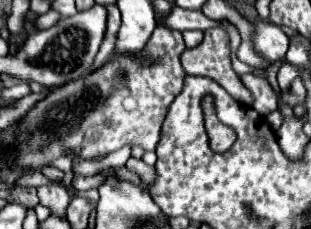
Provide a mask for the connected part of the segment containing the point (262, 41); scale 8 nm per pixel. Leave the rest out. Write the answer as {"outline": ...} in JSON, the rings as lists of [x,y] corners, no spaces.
{"outline":[[[258,22],[256,24],[256,36],[254,36],[254,48],[266,56],[270,62],[276,62],[278,58],[286,56],[288,52],[288,36],[274,24]]]}

